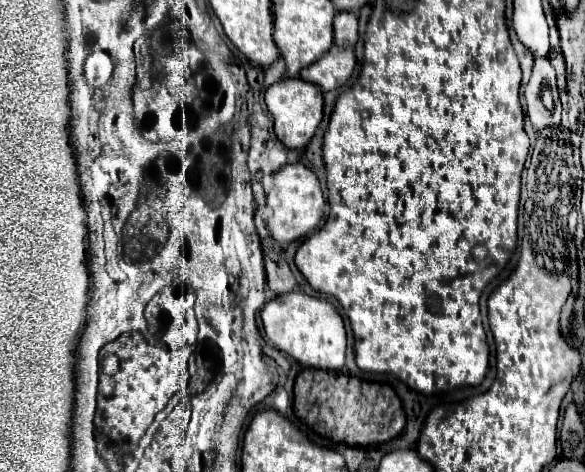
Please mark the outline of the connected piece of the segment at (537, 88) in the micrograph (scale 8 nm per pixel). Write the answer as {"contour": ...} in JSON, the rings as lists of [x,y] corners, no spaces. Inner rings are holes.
{"contour":[[[536,56],[530,82],[524,88],[528,116],[540,132],[544,126],[560,126],[560,98],[556,88],[556,70],[550,58]]]}

